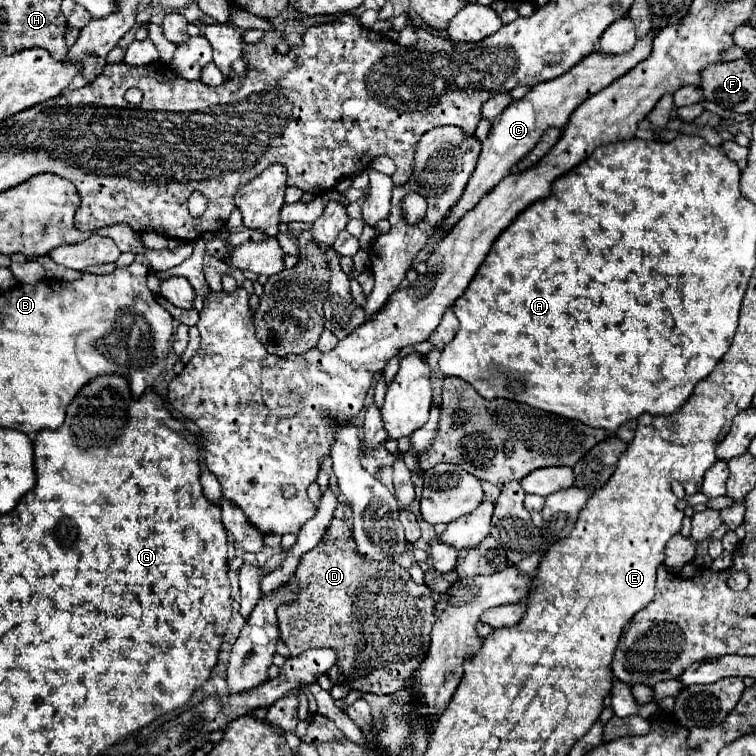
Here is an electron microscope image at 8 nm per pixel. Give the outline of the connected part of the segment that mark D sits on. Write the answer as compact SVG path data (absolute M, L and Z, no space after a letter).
M345 524L331 528L317 548L301 558L293 576L299 582L299 598L295 606L283 606L283 610L279 610L281 640L287 644L291 656L299 656L309 648L333 648L337 652L337 666L345 678L345 686L331 688L335 700L345 698L351 690L363 694L395 694L401 690L411 670L415 670L423 654L427 654L431 622L435 622L435 618L431 618L431 608L435 604L431 600L431 590L425 584L413 582L409 572L395 562L383 560L367 564L355 552L355 540L349 538Z

